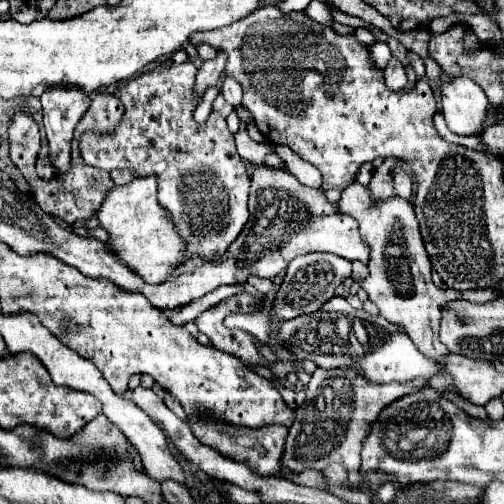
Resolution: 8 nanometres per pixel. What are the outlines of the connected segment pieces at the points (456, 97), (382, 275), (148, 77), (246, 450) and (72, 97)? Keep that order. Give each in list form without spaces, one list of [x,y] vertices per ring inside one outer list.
[[[470,78],[442,82],[442,112],[448,128],[458,136],[478,136],[486,124],[490,102]]]
[[[358,182],[350,184],[342,198],[338,200],[338,212],[350,214],[360,224],[360,234],[366,246],[370,248],[370,274],[362,280],[362,288],[368,292],[370,300],[380,308],[380,314],[396,324],[402,324],[406,334],[412,338],[412,342],[422,350],[422,354],[428,354],[428,358],[434,358],[436,362],[442,362],[442,358],[448,354],[446,346],[438,340],[438,324],[440,324],[440,306],[448,300],[464,299],[474,303],[484,303],[495,300],[500,292],[494,289],[469,290],[466,292],[454,292],[454,290],[440,290],[432,282],[432,264],[426,254],[418,220],[414,216],[414,206],[410,200],[404,198],[388,198],[386,202],[372,202],[368,188],[360,186]]]
[[[186,60],[182,64],[164,64],[158,62],[154,70],[130,78],[116,90],[116,96],[126,108],[124,120],[120,122],[114,134],[96,134],[86,132],[80,140],[82,158],[86,164],[102,170],[114,168],[130,168],[136,170],[138,176],[156,174],[158,176],[158,200],[162,206],[174,216],[174,224],[182,230],[182,236],[188,242],[190,258],[212,258],[222,254],[230,242],[236,240],[244,224],[248,222],[248,188],[250,176],[246,162],[238,156],[234,146],[234,134],[226,128],[226,120],[218,118],[218,114],[210,114],[208,122],[196,124],[192,112],[198,102],[192,100],[192,84],[196,76],[194,62]]]
[[[190,418],[190,422],[192,422],[194,436],[206,446],[212,446],[220,454],[226,454],[228,458],[250,464],[260,474],[278,474],[280,460],[284,454],[284,440],[288,436],[286,426],[272,426],[266,430],[238,430],[234,426],[222,426],[220,422],[214,422],[212,418]]]
[[[48,88],[42,96],[42,110],[44,110],[44,128],[46,128],[46,138],[50,146],[50,160],[52,166],[60,172],[66,172],[70,166],[70,142],[72,142],[72,132],[82,118],[84,110],[90,108],[90,98],[84,94],[80,88]]]

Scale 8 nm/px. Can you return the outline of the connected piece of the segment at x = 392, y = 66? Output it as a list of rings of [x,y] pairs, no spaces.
[[[392,58],[392,60],[388,62],[388,66],[384,68],[384,78],[386,78],[386,86],[388,86],[390,90],[402,90],[402,88],[406,86],[406,82],[408,82],[408,78],[406,78],[406,68],[404,68],[402,62],[396,60],[396,58]]]

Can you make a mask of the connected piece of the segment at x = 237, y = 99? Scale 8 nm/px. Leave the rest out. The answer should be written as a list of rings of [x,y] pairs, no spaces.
[[[226,78],[222,82],[222,88],[220,88],[222,96],[226,98],[226,102],[230,103],[233,107],[237,107],[242,102],[242,86],[234,80],[234,78]]]

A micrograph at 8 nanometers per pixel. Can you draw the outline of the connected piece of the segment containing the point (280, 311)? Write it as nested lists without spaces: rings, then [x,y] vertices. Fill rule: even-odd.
[[[312,252],[294,258],[280,284],[278,296],[272,302],[272,316],[276,316],[278,320],[292,320],[296,316],[318,310],[326,300],[332,298],[332,290],[338,288],[350,276],[350,272],[352,272],[352,264],[346,258],[338,258],[336,254]]]

